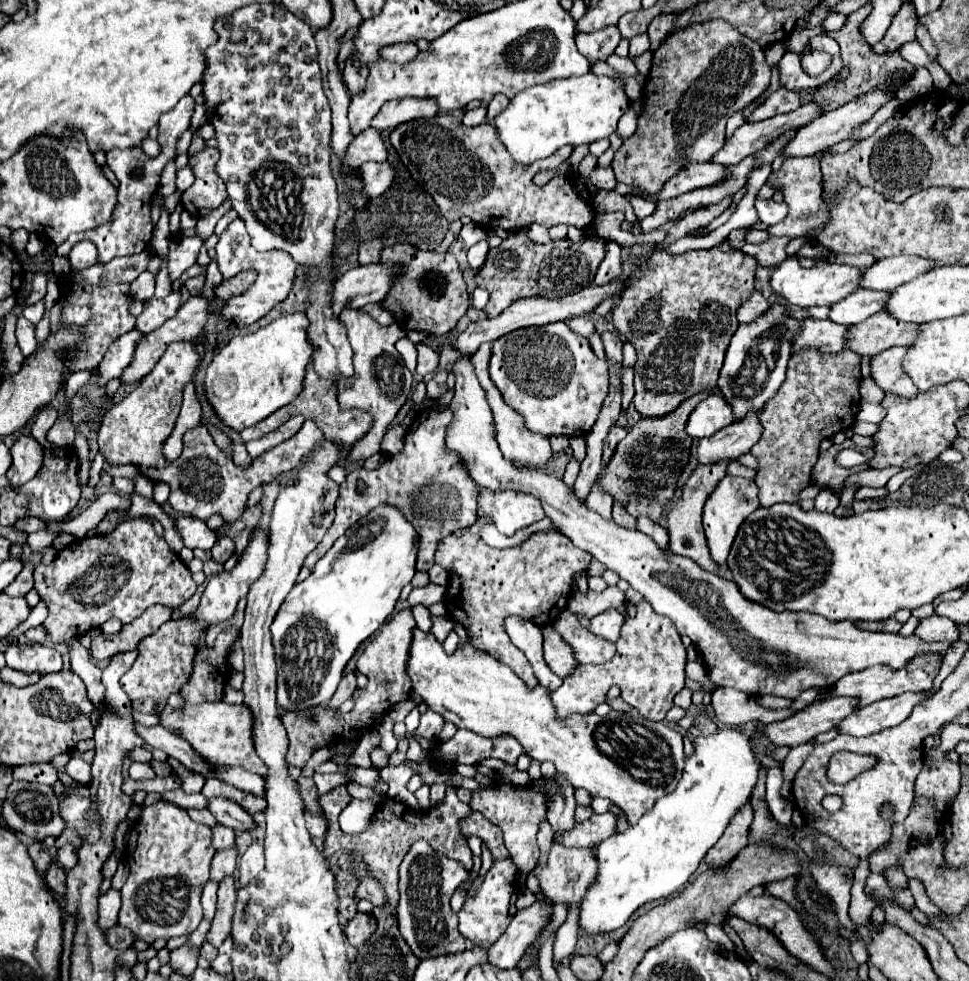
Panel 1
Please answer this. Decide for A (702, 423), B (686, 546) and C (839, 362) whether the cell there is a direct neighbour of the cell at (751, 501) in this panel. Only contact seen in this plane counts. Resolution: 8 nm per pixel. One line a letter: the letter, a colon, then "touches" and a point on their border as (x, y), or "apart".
A: apart
B: touches (704, 530)
C: touches (757, 492)

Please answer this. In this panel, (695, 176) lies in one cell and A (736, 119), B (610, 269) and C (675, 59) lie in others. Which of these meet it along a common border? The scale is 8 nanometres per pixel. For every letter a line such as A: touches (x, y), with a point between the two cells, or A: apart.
A: apart
B: apart
C: touches (681, 171)

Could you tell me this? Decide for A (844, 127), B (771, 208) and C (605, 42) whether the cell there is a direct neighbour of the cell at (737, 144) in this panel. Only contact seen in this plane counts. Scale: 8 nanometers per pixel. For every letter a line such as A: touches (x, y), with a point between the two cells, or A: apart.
A: touches (808, 123)
B: apart
C: apart

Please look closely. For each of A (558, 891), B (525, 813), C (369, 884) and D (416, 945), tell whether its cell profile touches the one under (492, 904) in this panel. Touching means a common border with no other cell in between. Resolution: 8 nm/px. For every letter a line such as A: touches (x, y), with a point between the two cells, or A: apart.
A: apart
B: touches (514, 866)
C: apart
D: touches (458, 928)

